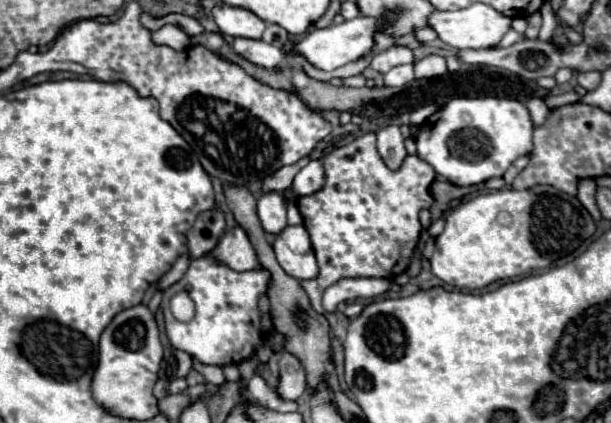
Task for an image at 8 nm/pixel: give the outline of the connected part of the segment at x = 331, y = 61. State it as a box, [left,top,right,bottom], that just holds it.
[292,16,376,70]

